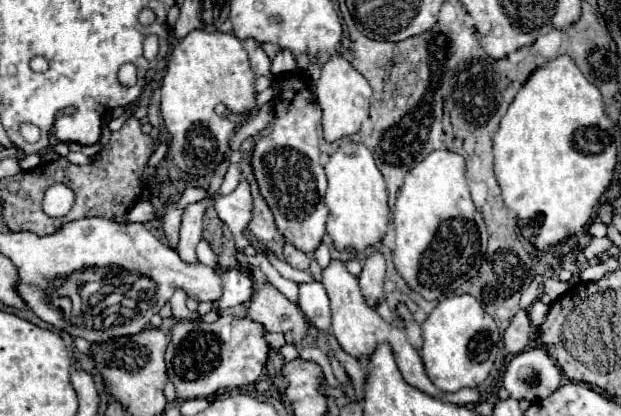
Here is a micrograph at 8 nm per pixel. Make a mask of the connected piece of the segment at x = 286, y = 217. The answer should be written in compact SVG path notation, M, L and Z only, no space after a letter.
M248 38L244 40L244 48L250 56L250 68L256 78L266 76L272 80L272 86L278 88L278 94L272 100L274 106L274 126L252 146L252 172L258 182L258 190L264 196L276 228L282 236L292 242L302 252L314 252L326 234L326 218L328 208L324 204L326 192L326 174L320 164L320 148L318 148L318 132L316 126L322 120L322 110L316 100L316 94L310 86L310 78L296 70L286 76L274 76L270 72L270 56L264 52L262 42Z

